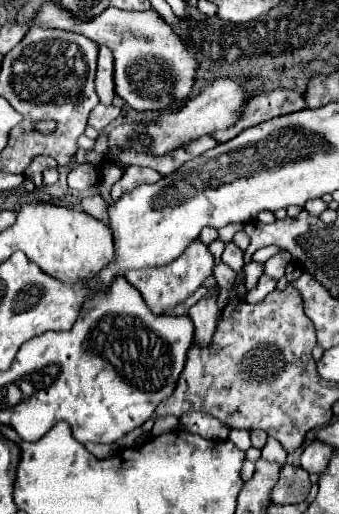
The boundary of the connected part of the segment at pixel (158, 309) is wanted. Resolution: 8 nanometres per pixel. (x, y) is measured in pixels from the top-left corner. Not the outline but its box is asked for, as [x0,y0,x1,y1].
[123,238,213,314]

